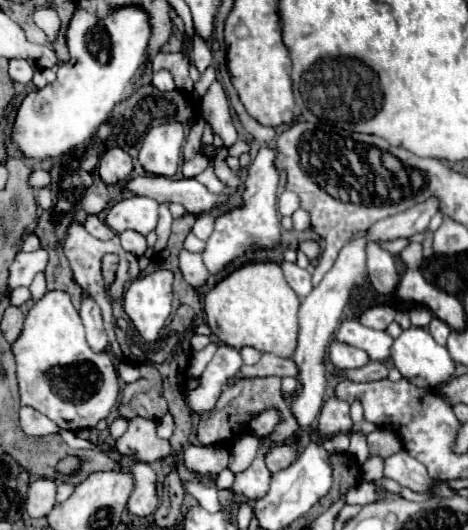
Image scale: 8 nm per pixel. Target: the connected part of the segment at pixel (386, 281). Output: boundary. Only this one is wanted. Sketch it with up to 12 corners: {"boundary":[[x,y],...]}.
{"boundary":[[368,243],[368,279],[390,295],[398,273],[394,255]]}

